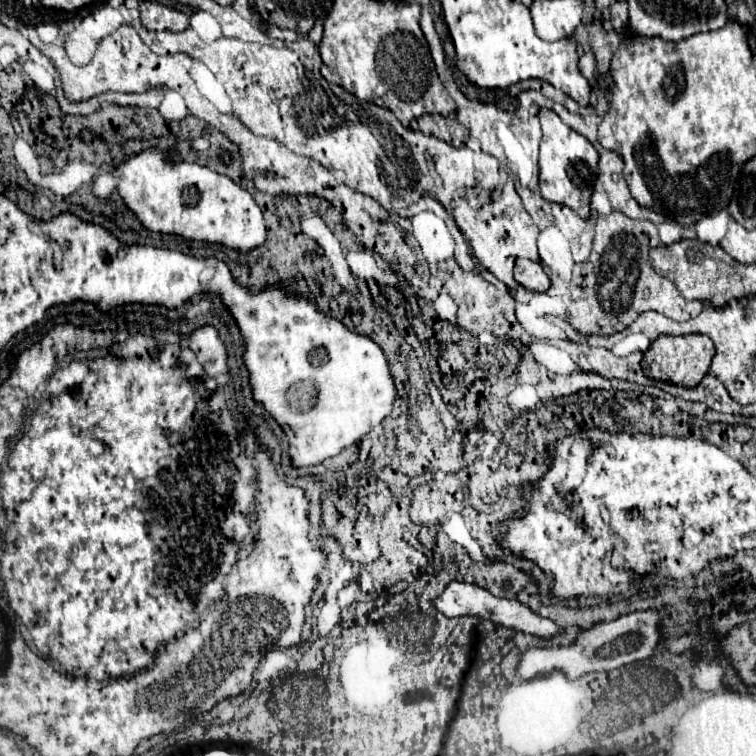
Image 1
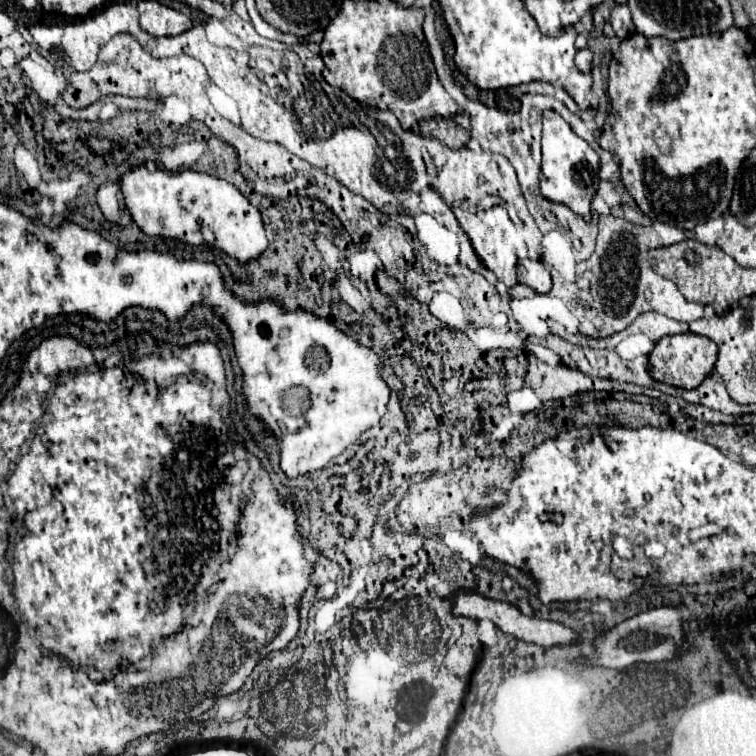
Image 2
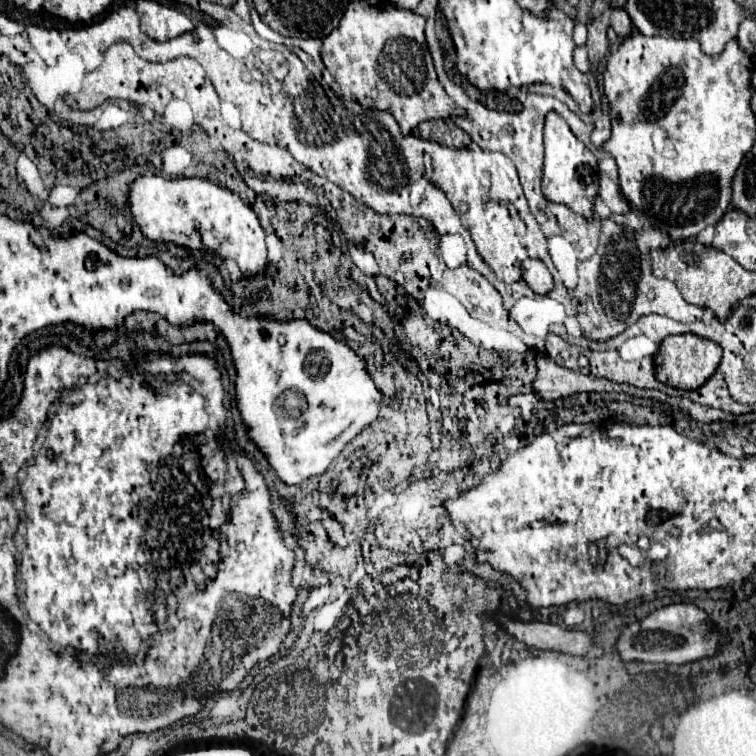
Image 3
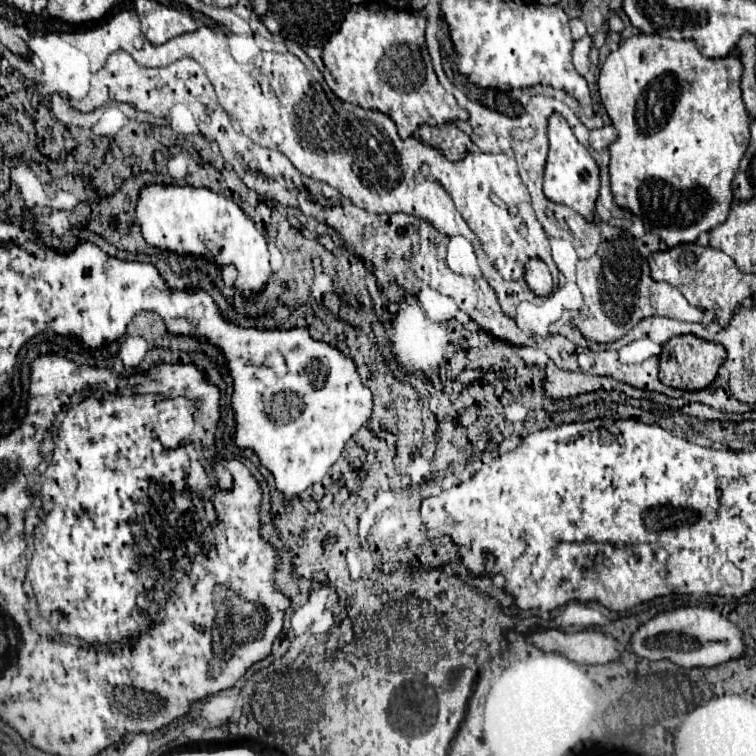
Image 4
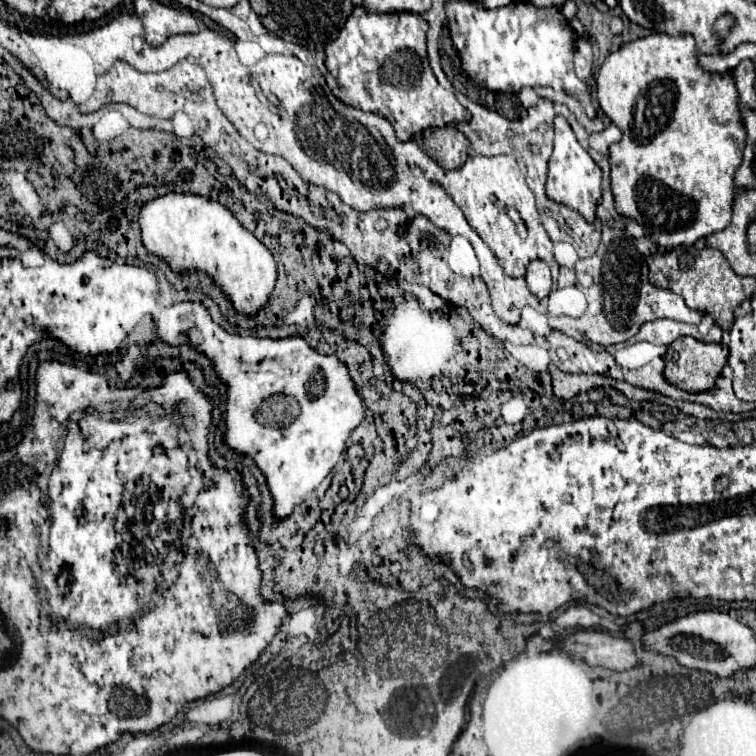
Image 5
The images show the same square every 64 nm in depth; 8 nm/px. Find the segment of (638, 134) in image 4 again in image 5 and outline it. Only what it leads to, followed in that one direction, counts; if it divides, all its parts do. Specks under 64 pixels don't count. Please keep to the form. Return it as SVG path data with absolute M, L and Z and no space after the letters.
M650 34L646 38L638 38L632 40L628 44L624 44L620 50L612 52L602 68L600 74L596 78L598 82L598 102L602 106L602 110L606 112L606 116L622 130L622 140L618 144L610 146L610 166L612 166L612 192L614 192L614 202L616 202L616 212L636 220L642 228L644 234L660 248L664 250L672 250L676 246L692 246L696 240L706 238L714 232L720 232L724 228L728 228L730 218L732 218L732 204L734 204L734 170L738 168L738 164L742 162L742 150L744 150L744 140L746 140L746 132L740 120L740 104L738 104L738 92L736 92L736 84L732 80L730 74L710 74L704 72L694 58L696 52L696 44L694 38L688 34L682 36L668 36L668 34Z

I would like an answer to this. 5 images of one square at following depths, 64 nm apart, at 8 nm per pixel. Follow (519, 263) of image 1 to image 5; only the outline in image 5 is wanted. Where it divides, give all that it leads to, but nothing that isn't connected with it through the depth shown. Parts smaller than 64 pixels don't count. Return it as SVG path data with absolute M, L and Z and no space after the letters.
M532 260L532 264L526 270L526 282L534 296L546 298L552 290L552 278L550 278L548 264L544 260Z

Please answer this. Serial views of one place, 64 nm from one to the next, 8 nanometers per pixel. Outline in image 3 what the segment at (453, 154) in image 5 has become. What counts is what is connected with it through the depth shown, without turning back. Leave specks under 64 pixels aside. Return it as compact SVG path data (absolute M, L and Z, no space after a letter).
M432 120L432 122L422 122L418 126L420 138L438 142L448 148L468 148L470 146L470 136L460 130L452 120Z

